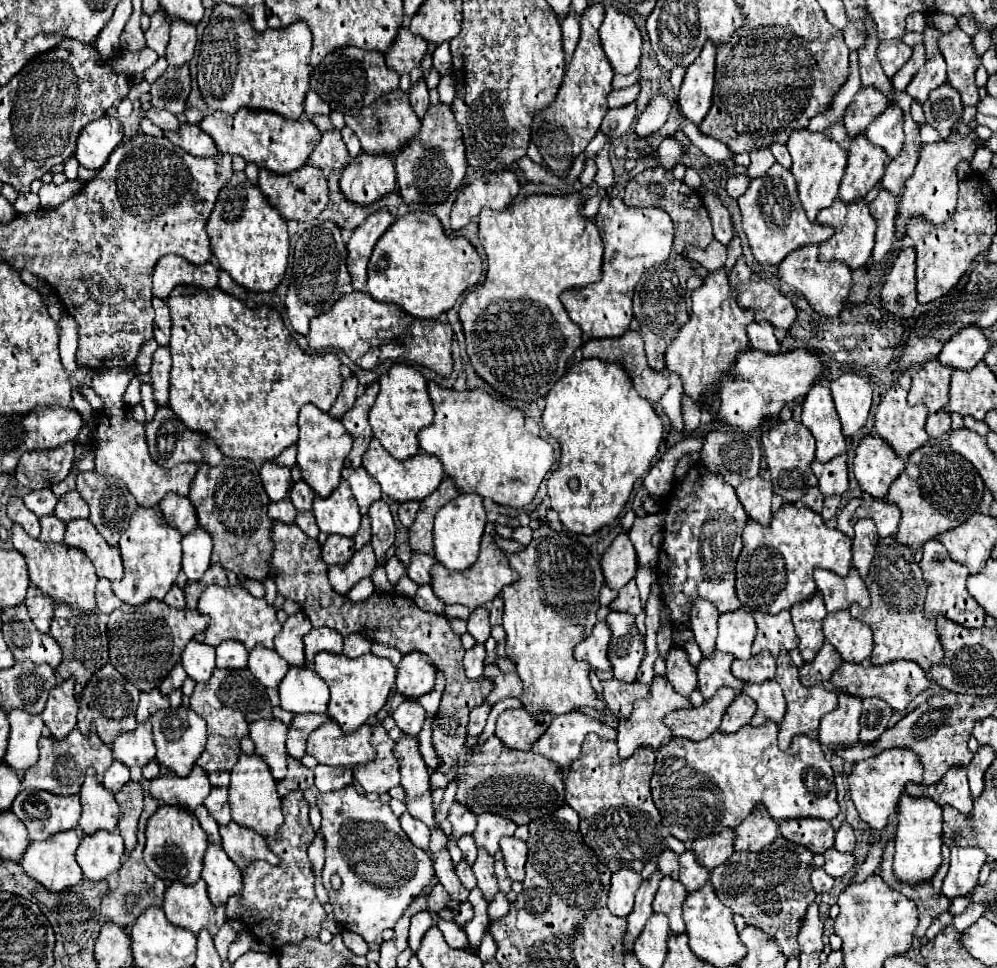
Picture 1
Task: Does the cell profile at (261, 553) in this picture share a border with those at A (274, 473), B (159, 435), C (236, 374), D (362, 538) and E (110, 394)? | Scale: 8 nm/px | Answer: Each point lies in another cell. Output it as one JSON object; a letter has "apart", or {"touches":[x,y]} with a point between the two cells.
{"A":{"touches":[262,483]},"B":{"touches":[212,464]},"C":{"touches":[241,458]},"D":"apart","E":{"touches":[192,479]}}

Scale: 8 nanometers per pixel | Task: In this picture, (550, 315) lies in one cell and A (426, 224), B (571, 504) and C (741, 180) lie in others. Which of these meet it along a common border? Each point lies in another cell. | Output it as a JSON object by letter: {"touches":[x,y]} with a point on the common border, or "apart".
{"A":{"touches":[468,290]},"B":{"touches":[560,378]},"C":"apart"}

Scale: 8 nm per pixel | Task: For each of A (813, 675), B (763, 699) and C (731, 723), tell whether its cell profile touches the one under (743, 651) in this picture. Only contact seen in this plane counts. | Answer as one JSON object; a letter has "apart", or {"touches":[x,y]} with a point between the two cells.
{"A":"apart","B":"apart","C":"apart"}

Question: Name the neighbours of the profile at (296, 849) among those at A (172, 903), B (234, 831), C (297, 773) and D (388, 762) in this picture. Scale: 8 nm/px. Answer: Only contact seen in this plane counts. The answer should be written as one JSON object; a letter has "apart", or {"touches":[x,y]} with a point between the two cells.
{"A":{"touches":[224,912]},"B":{"touches":[265,859]},"C":{"touches":[291,791]},"D":"apart"}

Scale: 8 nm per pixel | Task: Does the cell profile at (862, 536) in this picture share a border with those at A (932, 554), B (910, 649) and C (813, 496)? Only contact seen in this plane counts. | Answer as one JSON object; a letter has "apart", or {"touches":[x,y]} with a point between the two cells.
{"A":"apart","B":{"touches":[871,559]},"C":"apart"}

